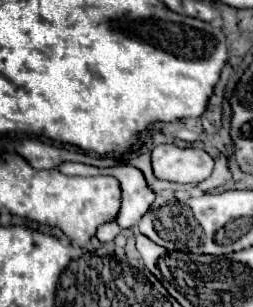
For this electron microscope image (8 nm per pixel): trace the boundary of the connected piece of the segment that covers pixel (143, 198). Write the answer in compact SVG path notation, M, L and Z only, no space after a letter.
M67 162L61 164L58 170L67 176L115 176L121 186L121 206L117 216L117 224L121 228L135 226L155 200L155 194L147 186L143 172L127 163L115 168L95 168L79 162Z

